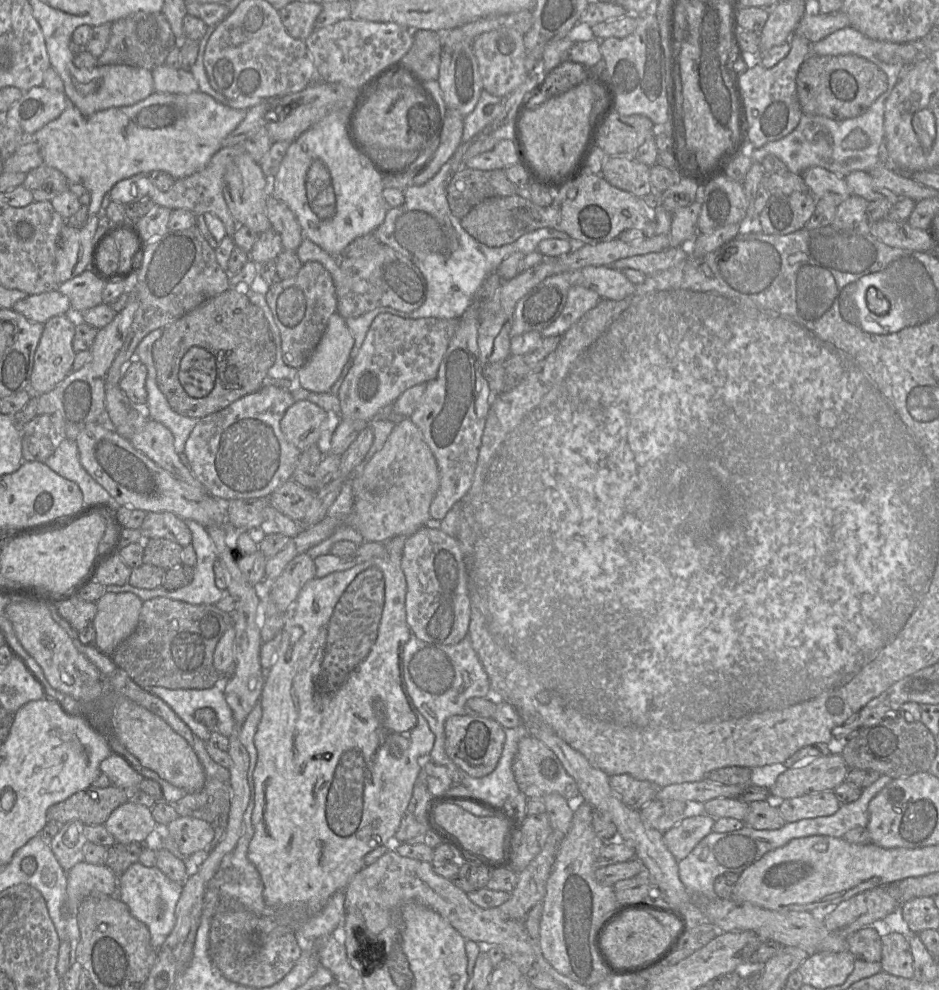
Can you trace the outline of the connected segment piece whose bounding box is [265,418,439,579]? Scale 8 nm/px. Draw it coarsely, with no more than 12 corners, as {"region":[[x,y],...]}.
{"region":[[402,418],[352,476],[352,510],[303,528],[265,576],[342,526],[365,541],[431,519],[436,459]]}

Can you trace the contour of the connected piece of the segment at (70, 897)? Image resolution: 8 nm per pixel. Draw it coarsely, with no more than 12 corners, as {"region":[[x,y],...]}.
{"region":[[82,861],[67,872],[64,915],[93,892],[118,897],[109,867]]}

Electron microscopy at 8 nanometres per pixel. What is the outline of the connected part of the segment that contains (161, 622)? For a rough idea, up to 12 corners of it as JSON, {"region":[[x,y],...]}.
{"region":[[143,602],[111,653],[142,688],[224,682],[213,656],[234,613]]}

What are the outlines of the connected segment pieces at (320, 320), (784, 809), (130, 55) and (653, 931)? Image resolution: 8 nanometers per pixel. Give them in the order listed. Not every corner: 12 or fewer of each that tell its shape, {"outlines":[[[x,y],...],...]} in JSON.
{"outlines":[[[307,262],[265,297],[283,361],[299,369],[337,311],[332,276]],[[833,791],[778,801],[786,823],[831,816]],[[162,12],[112,23],[97,66],[152,71],[180,43]],[[626,911],[601,940],[616,969],[655,958],[669,934],[657,919]]]}

